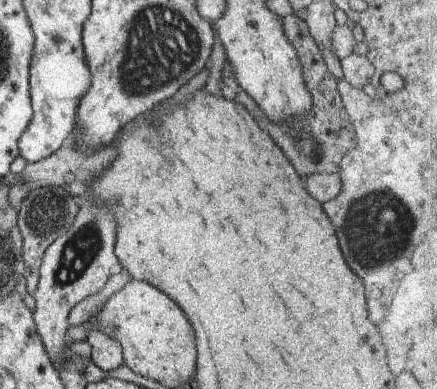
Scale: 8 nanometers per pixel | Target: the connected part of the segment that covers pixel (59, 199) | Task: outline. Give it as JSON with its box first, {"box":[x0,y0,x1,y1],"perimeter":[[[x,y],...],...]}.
{"box":[17,186,82,295],"perimeter":[[[42,186],[34,188],[21,201],[17,211],[17,224],[23,239],[24,277],[26,278],[27,293],[33,295],[39,278],[39,267],[48,246],[58,239],[76,219],[82,203],[82,196],[74,195],[61,187]]]}

